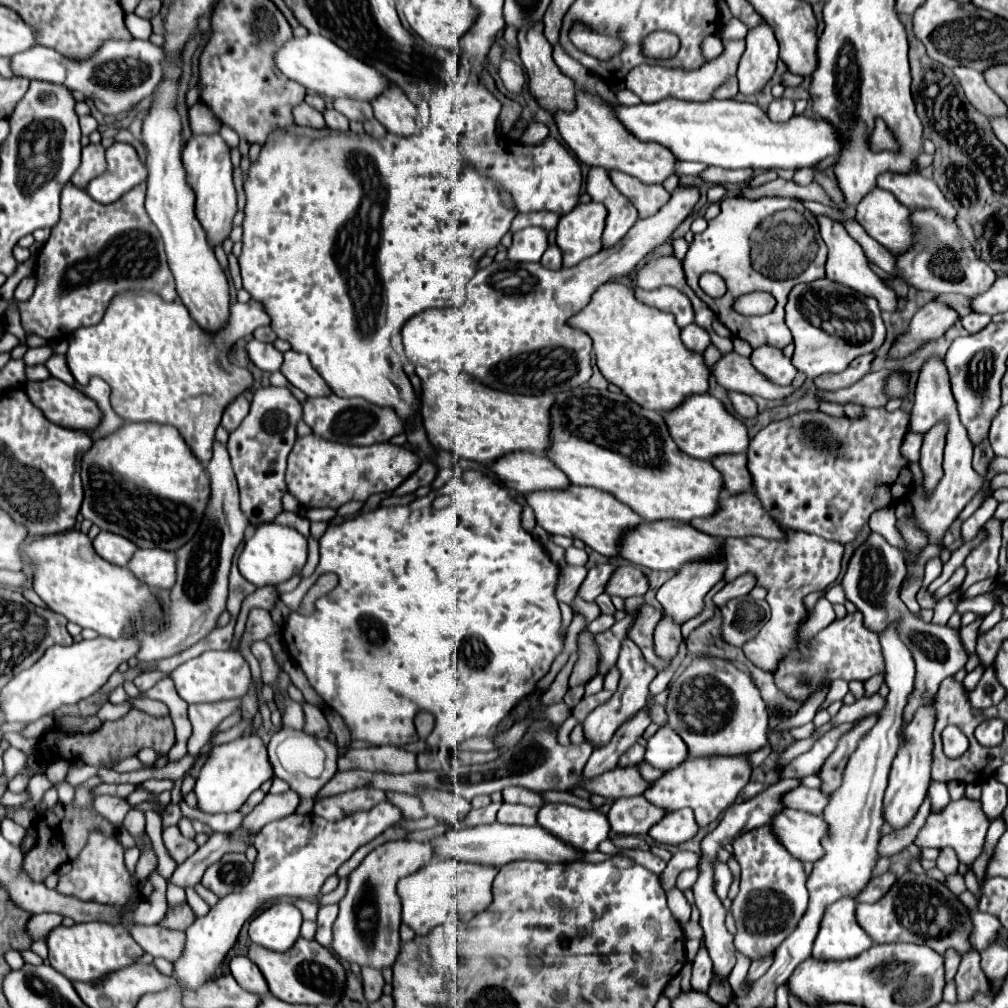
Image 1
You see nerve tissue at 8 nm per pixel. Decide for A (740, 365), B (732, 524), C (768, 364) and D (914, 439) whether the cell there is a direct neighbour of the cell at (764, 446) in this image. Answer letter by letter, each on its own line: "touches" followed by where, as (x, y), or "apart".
A: apart
B: touches (769, 512)
C: apart
D: touches (902, 451)

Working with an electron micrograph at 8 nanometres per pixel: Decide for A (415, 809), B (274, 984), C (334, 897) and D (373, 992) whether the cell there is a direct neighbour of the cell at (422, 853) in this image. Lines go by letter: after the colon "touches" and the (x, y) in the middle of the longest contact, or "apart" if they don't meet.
A: apart
B: touches (334, 953)
C: touches (345, 891)
D: touches (371, 966)

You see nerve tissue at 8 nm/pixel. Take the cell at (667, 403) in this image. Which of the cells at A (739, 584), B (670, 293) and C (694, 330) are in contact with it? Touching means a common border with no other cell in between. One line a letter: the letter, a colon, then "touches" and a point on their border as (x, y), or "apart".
A: apart
B: touches (656, 308)
C: touches (686, 344)

